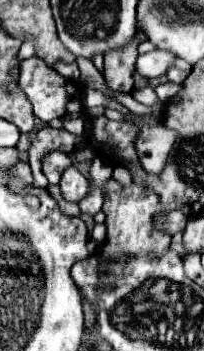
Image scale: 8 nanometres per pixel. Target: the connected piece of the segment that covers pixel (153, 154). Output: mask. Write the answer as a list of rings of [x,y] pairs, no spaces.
[[[161,121],[149,127],[141,127],[141,135],[135,141],[135,147],[143,169],[149,173],[161,173],[167,161],[167,153],[173,147],[175,139],[177,139],[177,133],[173,133],[171,129],[165,129]]]

